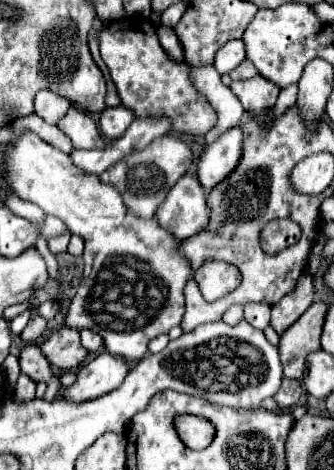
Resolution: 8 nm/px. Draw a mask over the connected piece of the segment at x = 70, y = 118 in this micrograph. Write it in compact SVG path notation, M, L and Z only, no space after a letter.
M70 107L70 111L58 121L58 127L72 139L76 149L102 149L106 145L88 111Z

